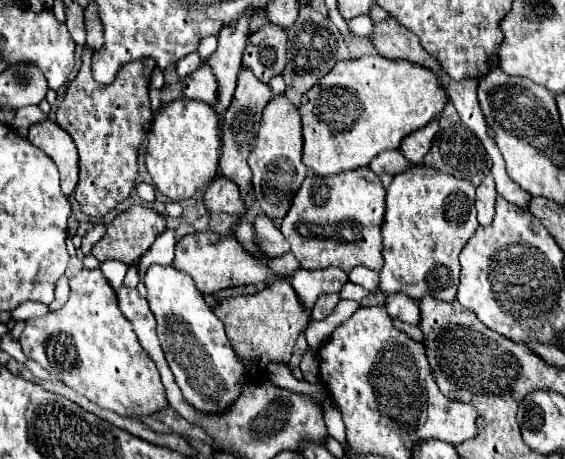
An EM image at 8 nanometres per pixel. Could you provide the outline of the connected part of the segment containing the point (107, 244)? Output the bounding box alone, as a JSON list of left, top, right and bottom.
[91,206,165,266]

